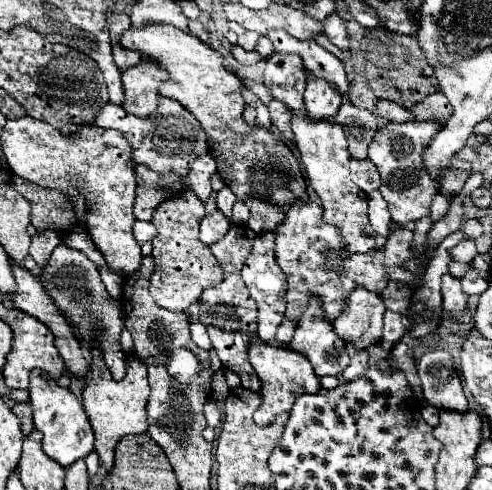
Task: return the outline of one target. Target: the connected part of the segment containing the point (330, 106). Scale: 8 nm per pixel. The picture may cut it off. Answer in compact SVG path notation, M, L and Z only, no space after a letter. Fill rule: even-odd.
M311 78L305 90L305 108L309 118L333 118L343 104L343 94L323 78Z

